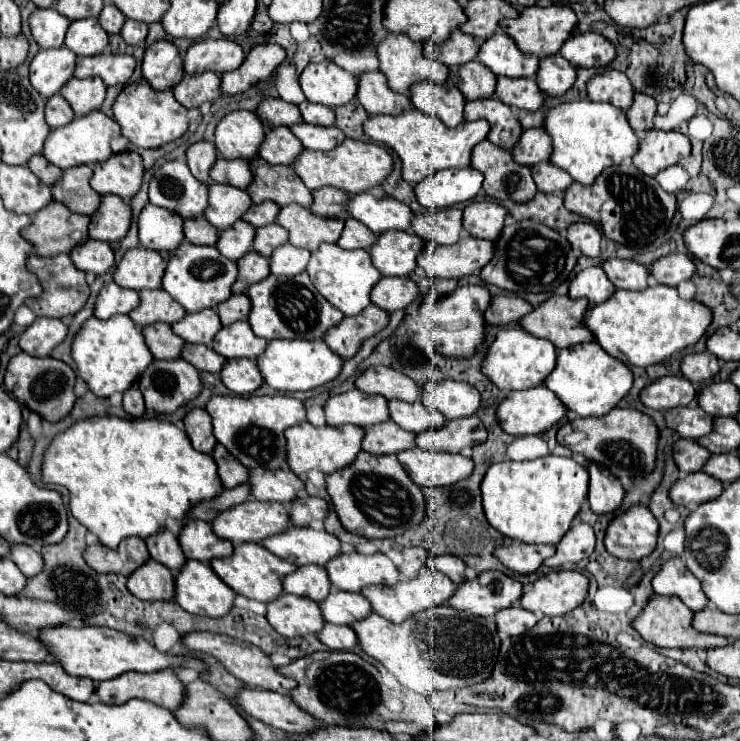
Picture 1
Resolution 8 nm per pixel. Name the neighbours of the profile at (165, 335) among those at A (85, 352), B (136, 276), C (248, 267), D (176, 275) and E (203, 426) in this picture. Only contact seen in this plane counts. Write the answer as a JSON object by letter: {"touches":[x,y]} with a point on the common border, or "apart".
{"A":{"touches":[146,345]},"B":"apart","C":"apart","D":"apart","E":"apart"}

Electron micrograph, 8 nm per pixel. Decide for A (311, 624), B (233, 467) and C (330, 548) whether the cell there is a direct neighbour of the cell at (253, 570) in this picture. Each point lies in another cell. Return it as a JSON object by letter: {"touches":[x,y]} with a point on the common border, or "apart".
{"A":{"touches":[274,598]},"B":"apart","C":{"touches":[278,555]}}

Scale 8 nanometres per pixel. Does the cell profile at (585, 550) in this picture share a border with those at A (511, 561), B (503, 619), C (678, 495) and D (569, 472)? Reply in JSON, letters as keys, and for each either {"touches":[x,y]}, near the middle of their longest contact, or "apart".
{"A":{"touches":[551,556]},"B":"apart","C":"apart","D":{"touches":[563,534]}}

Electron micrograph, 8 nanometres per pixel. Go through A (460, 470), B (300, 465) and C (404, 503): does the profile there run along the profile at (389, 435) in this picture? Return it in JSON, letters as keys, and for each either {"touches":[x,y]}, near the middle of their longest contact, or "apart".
{"A":{"touches":[404,449]},"B":{"touches":[361,440]},"C":{"touches":[377,455]}}

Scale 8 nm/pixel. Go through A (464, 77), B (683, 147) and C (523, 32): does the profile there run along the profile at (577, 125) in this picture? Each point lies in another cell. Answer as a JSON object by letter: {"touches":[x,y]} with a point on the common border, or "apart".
{"A":"apart","B":{"touches":[636,151]},"C":"apart"}

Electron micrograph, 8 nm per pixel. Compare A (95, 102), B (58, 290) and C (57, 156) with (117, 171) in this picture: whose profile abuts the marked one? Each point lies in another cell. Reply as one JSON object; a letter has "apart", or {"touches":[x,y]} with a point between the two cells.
{"A":"apart","B":"apart","C":{"touches":[102,161]}}

